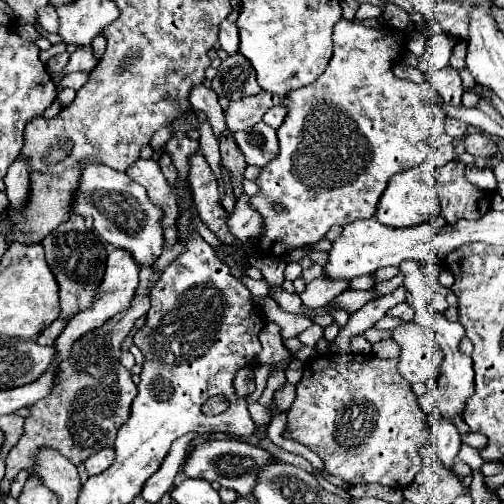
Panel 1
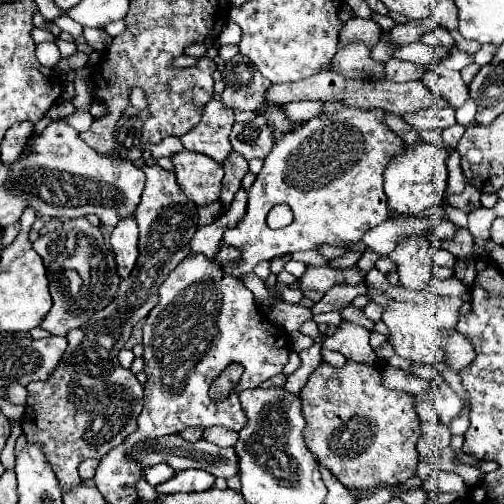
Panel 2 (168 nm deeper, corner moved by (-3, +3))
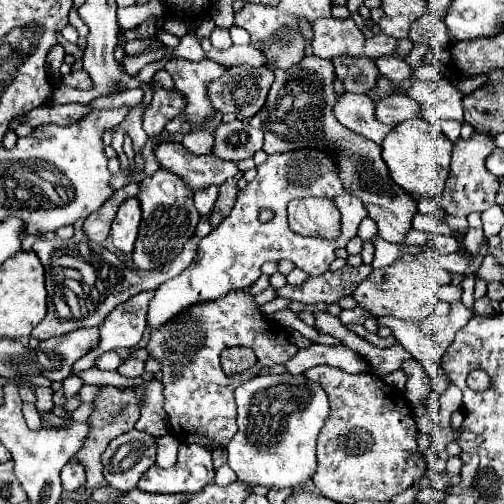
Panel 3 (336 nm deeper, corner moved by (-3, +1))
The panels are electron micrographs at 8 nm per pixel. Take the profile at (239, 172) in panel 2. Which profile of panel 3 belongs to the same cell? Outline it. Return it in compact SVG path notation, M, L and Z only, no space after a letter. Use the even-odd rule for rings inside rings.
M239 172L237 176L233 176L233 178L229 178L227 182L223 182L221 186L219 186L219 198L217 198L217 202L215 202L215 210L211 212L211 216L209 216L209 222L211 222L211 226L215 228L215 226L219 226L221 224L221 220L225 218L225 216L229 216L229 210L235 206L235 200L237 200L237 182L243 178L243 172Z

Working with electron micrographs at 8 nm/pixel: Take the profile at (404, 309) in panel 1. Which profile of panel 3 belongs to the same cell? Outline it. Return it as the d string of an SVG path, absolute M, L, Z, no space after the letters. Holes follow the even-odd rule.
M357 306L353 310L343 310L339 318L341 318L343 324L363 324L367 318L371 318L371 312Z

